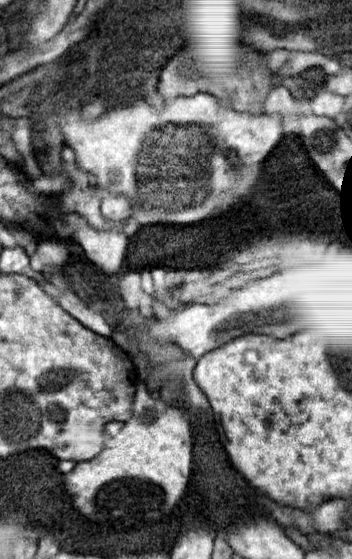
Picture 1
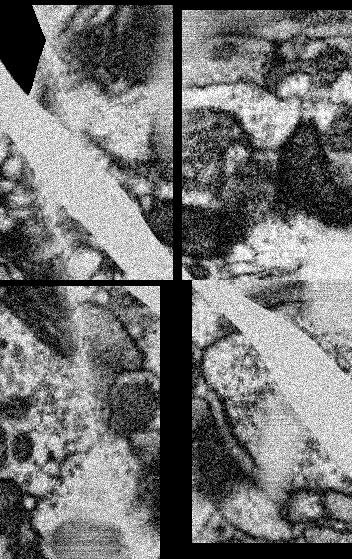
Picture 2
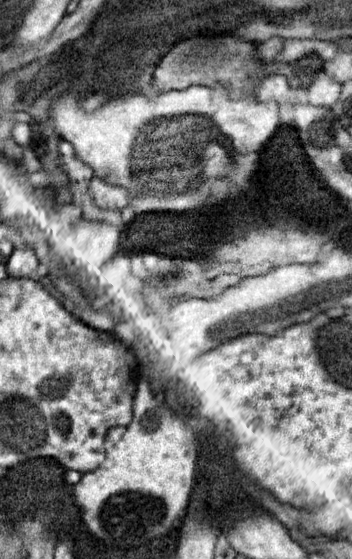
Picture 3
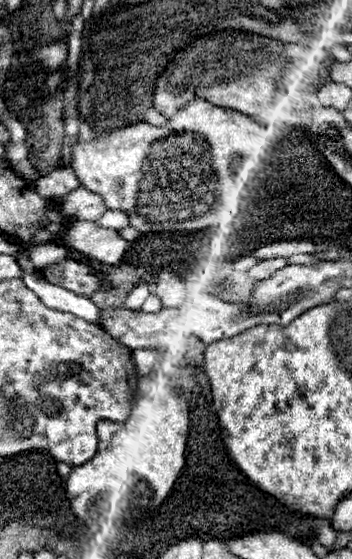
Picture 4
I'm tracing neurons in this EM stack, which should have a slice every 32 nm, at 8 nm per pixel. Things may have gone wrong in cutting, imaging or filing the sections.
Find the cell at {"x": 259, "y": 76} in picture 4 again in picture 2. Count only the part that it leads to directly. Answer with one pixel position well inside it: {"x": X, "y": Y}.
{"x": 223, "y": 59}

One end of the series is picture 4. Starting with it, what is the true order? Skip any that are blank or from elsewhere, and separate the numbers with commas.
4, 1, 3, 2

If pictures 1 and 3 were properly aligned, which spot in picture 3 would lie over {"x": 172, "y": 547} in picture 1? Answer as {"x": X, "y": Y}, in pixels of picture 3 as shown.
{"x": 172, "y": 558}

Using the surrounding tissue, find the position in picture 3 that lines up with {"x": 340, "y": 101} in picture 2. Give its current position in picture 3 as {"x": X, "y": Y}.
{"x": 319, "y": 102}

